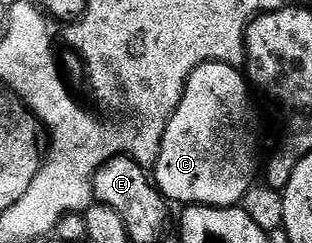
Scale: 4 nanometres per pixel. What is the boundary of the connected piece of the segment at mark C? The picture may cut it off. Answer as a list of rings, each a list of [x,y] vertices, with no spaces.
[[[205,63],[190,74],[184,93],[180,97],[180,105],[172,113],[172,117],[164,129],[160,153],[152,168],[153,182],[171,204],[182,203],[181,205],[193,205],[195,207],[237,207],[251,187],[255,186],[254,174],[257,171],[259,174],[260,163],[258,167],[258,131],[254,128],[254,103],[250,100],[250,91],[252,95],[252,87],[247,76],[239,68],[227,63]]]

